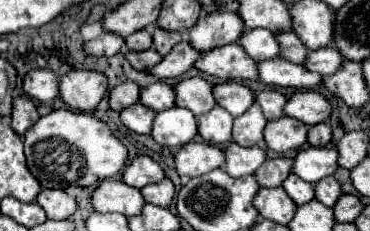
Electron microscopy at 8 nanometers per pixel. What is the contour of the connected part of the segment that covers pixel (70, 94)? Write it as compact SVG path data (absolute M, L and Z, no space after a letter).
M73 69L59 79L59 97L75 111L93 111L107 93L107 77L95 71Z

